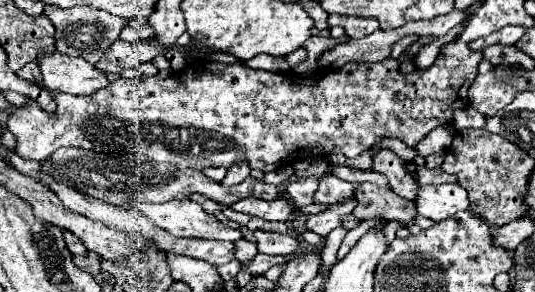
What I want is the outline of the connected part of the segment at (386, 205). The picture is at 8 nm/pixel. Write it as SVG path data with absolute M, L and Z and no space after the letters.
M361 182L355 184L355 196L359 200L359 206L353 210L355 218L373 220L385 216L387 220L399 220L407 224L411 234L417 234L421 230L414 223L417 215L415 202L397 196L395 192L391 192L391 188L381 188L371 182Z

